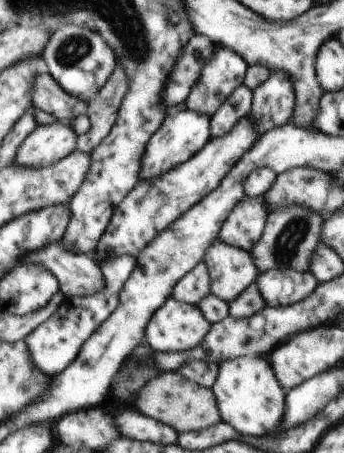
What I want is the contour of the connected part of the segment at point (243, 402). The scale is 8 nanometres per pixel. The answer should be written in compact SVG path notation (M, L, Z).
M247 355L220 363L211 389L221 420L228 422L244 436L266 436L280 428L284 422L286 392L280 386L266 356Z

